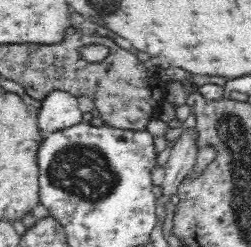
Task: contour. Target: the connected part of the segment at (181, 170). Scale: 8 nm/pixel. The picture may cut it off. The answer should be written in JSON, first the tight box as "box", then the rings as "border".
{"box":[157,128,198,206],"border":[[[193,128],[186,129],[172,145],[170,158],[165,164],[165,176],[162,184],[162,196],[157,199],[157,205],[169,206],[170,197],[177,193],[180,182],[189,175],[196,164],[198,148],[197,135]]]}

